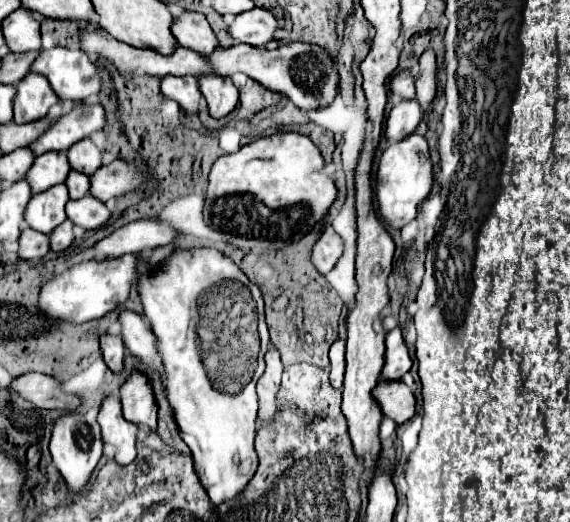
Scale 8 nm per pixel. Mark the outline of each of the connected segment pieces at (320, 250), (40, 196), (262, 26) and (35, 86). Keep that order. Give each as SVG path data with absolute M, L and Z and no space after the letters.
M327 225L321 233L321 237L317 239L317 243L313 245L311 251L311 263L315 265L315 269L321 275L327 275L337 259L343 255L343 239L335 233L335 229L331 225Z
M53 185L51 189L33 195L25 209L25 223L39 233L51 233L57 225L61 225L67 219L67 199L69 197L65 185Z
M251 9L239 13L229 25L229 35L235 43L247 45L265 45L273 41L273 33L277 31L277 19L267 9Z
M27 73L23 81L15 85L17 95L13 99L13 111L15 123L25 121L37 121L43 119L51 105L57 103L57 95L53 93L49 81L39 73Z

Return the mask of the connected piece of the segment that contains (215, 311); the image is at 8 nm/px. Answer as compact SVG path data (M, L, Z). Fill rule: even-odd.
M217 249L175 251L159 271L149 277L141 275L137 283L143 313L151 321L151 329L143 315L135 311L119 313L123 343L149 367L151 377L159 373L161 353L169 405L181 439L193 453L197 475L213 503L241 493L257 469L253 447L257 427L255 383L263 373L263 361L257 361L255 301L249 287L241 281L245 281L241 269Z

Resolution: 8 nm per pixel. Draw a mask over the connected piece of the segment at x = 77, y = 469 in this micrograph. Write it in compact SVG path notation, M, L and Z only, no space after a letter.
M71 411L61 415L59 419L55 419L53 423L53 435L51 435L51 455L53 455L53 463L57 465L57 469L61 471L61 475L65 477L67 485L71 491L81 491L85 487L85 483L89 481L95 465L99 463L101 455L103 455L103 439L101 439L101 429L99 425L87 425L85 415L79 411Z

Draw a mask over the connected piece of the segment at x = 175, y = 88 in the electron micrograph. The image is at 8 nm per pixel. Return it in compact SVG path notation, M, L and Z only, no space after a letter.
M165 75L165 77L161 77L161 93L165 97L177 101L181 105L181 109L185 109L185 113L189 113L189 115L197 113L197 105L199 105L199 97L201 97L197 77Z

